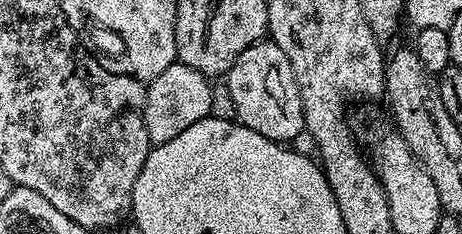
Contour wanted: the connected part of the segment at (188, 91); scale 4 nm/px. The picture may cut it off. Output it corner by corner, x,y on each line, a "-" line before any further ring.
177,60
164,68
164,72
160,72
160,76
156,76
146,86
144,128
148,128
151,143
154,146
164,144
172,140
172,136
180,136
184,128
192,128
192,124
209,118
213,91
211,79
196,68
188,68

